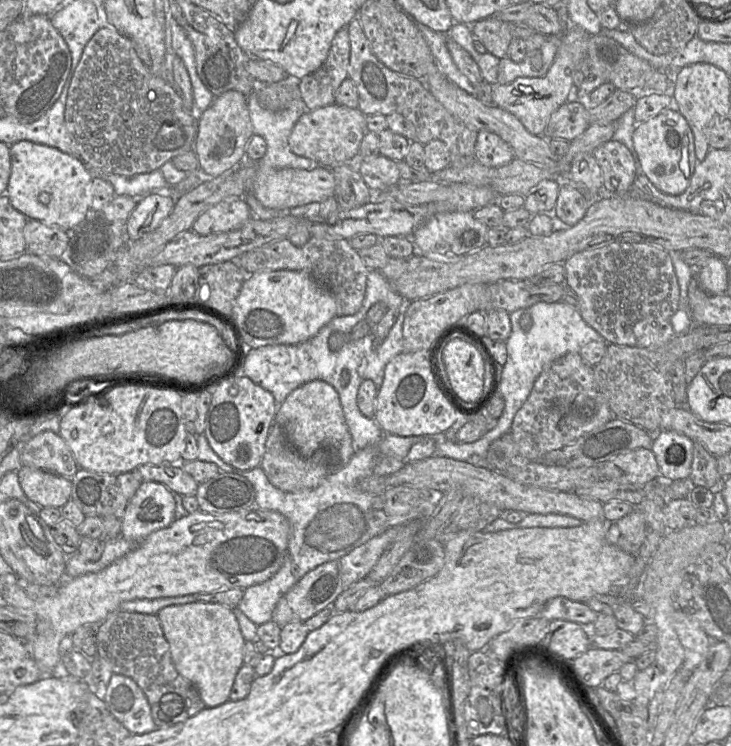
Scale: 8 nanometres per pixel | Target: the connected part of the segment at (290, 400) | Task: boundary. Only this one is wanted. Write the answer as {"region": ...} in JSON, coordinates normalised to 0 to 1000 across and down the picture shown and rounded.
{"region":[[[439,509],[420,512],[399,524],[387,540],[380,543],[376,567],[389,578],[399,601],[409,610],[424,613],[432,605],[445,602],[458,609],[464,622],[475,621],[486,606],[472,559],[460,523]]]}

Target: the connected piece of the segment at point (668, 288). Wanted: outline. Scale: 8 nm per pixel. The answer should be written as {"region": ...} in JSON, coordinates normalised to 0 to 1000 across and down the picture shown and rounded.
{"region":[[[837,324],[832,328],[821,330],[814,334],[791,338],[777,346],[772,351],[772,357],[774,365],[773,381],[791,395],[793,402],[792,418],[798,429],[807,438],[815,442],[830,461],[897,468],[910,462],[925,449],[918,434],[918,426],[929,416],[930,387],[918,343],[908,334],[884,326]]]}

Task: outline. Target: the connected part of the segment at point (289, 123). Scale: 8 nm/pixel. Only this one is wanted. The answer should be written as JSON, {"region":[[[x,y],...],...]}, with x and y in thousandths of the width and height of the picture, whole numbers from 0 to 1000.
{"region":[[[345,123],[338,130],[338,141],[342,151],[346,177],[350,181],[360,184],[365,193],[365,201],[361,210],[353,216],[350,224],[369,224],[375,227],[401,225],[424,228],[436,223],[430,216],[408,209],[398,204],[395,198],[395,184],[409,158],[420,149],[417,138],[413,133],[401,137],[397,143],[383,149],[369,149],[363,146],[354,138],[349,123]]]}

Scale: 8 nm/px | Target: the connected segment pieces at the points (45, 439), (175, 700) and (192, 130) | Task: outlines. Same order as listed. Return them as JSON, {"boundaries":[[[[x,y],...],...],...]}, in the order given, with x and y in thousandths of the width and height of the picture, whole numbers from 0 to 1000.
{"boundaries":[[[[60,578],[33,598],[27,610],[29,622],[67,631],[97,642],[108,630],[94,599],[83,584],[71,578]]],[[[160,818],[131,840],[133,881],[144,886],[159,903],[178,908],[194,924],[215,977],[230,977],[269,958],[282,946],[268,921],[250,909],[237,891],[233,866],[227,858],[215,824]]],[[[137,38],[119,58],[98,103],[89,145],[92,176],[119,225],[167,236],[216,228],[238,210],[265,200],[271,160],[268,141],[267,150],[256,149],[241,122],[200,91],[178,52],[157,38]]]]}

